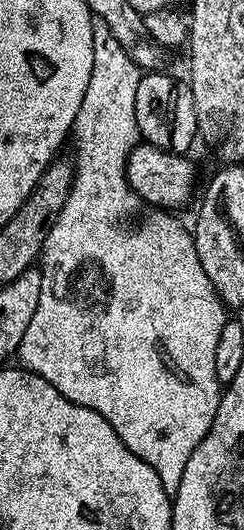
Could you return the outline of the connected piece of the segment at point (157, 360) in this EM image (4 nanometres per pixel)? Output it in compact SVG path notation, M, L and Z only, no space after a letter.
M95 18L92 24L94 37L94 55L92 56L92 80L88 80L88 92L84 92L84 104L74 121L72 131L72 146L74 142L74 183L68 192L68 200L64 200L64 208L60 208L60 216L56 216L56 224L52 224L52 232L48 232L48 240L44 240L44 248L40 259L42 283L40 284L40 304L36 304L36 313L32 316L32 324L28 324L28 332L24 332L24 340L20 340L16 358L25 369L38 374L48 384L60 392L68 400L80 404L84 408L92 408L92 412L100 412L108 424L124 440L124 444L144 464L156 468L156 476L160 476L160 484L164 484L167 492L180 488L180 479L184 476L184 468L188 465L188 456L196 452L200 440L212 428L212 420L216 416L218 405L224 390L216 376L216 344L220 341L220 328L228 320L227 307L223 306L220 296L214 290L212 280L204 272L198 259L194 235L180 219L174 218L170 212L150 212L139 226L125 226L122 221L140 206L140 199L126 179L126 161L132 148L139 145L140 135L136 124L136 108L134 107L134 90L140 84L143 71L139 70L136 63L120 48L116 36L108 29L104 20Z

